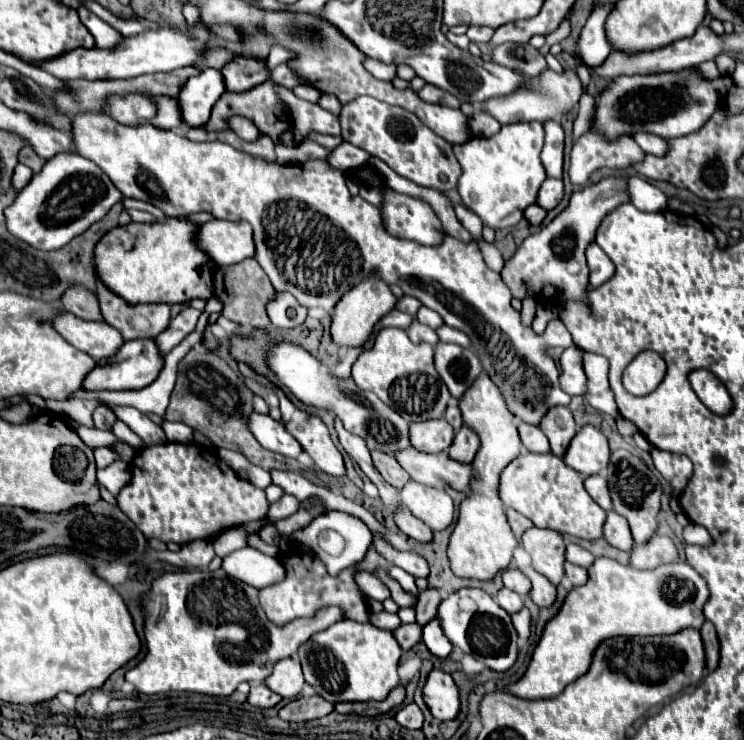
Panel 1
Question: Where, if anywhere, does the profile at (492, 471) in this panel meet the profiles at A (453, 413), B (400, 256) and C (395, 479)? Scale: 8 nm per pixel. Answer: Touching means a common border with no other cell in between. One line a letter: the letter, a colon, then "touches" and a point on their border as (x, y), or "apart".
A: touches (460, 411)
B: touches (501, 395)
C: apart

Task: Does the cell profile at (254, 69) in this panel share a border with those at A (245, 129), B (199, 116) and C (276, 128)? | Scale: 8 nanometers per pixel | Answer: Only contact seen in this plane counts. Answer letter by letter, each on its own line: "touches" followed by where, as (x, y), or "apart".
A: apart
B: touches (223, 79)
C: touches (249, 88)

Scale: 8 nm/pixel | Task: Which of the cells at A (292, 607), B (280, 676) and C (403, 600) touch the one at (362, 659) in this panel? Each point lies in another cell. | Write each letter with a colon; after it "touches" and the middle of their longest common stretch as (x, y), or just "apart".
A: touches (356, 621)
B: touches (301, 668)
C: apart

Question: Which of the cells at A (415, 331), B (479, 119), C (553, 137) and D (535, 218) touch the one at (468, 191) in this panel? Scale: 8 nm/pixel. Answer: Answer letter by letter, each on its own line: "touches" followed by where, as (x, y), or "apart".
A: apart
B: touches (490, 135)
C: touches (541, 150)
D: touches (527, 207)

